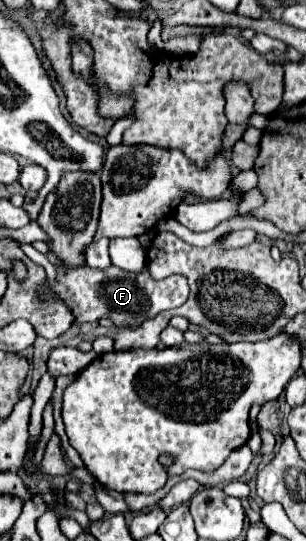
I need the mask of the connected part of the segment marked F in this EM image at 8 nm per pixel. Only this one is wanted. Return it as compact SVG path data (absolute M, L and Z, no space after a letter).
M49 252L49 260L57 268L57 282L49 286L71 308L77 322L95 322L99 318L111 318L115 326L135 328L145 320L153 318L157 312L181 306L189 296L187 280L185 276L179 276L179 274L173 274L163 280L153 280L147 270L141 274L133 274L115 266L107 270L85 266L85 268L73 268L63 274L59 270L57 258L51 252Z

